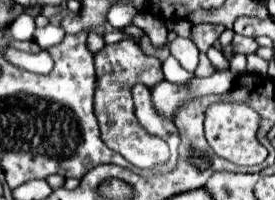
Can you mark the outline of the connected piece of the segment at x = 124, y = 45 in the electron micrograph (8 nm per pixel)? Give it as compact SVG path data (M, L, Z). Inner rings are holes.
M120 40L116 44L104 46L98 54L94 54L94 66L96 66L94 114L98 118L102 140L106 142L106 146L112 148L114 152L122 154L128 162L132 162L138 168L154 168L158 164L166 164L170 158L166 142L158 140L156 136L150 136L146 130L138 128L138 122L134 120L134 104L132 104L132 96L130 96L130 88L136 82L154 86L160 80L164 80L160 60L144 54L134 40Z

